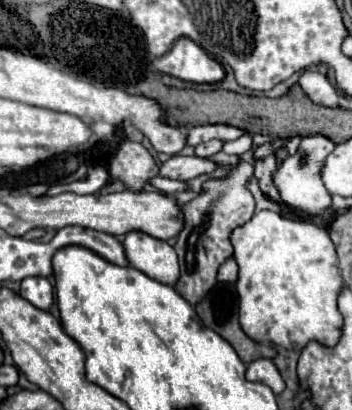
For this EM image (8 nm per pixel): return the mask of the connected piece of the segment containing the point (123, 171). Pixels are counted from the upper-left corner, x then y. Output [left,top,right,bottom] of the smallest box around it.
[111,142,159,192]

